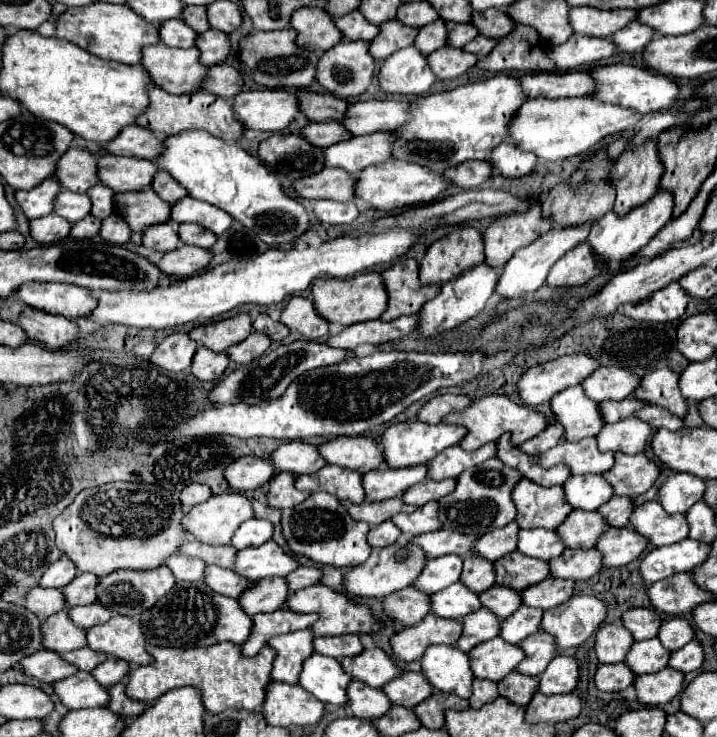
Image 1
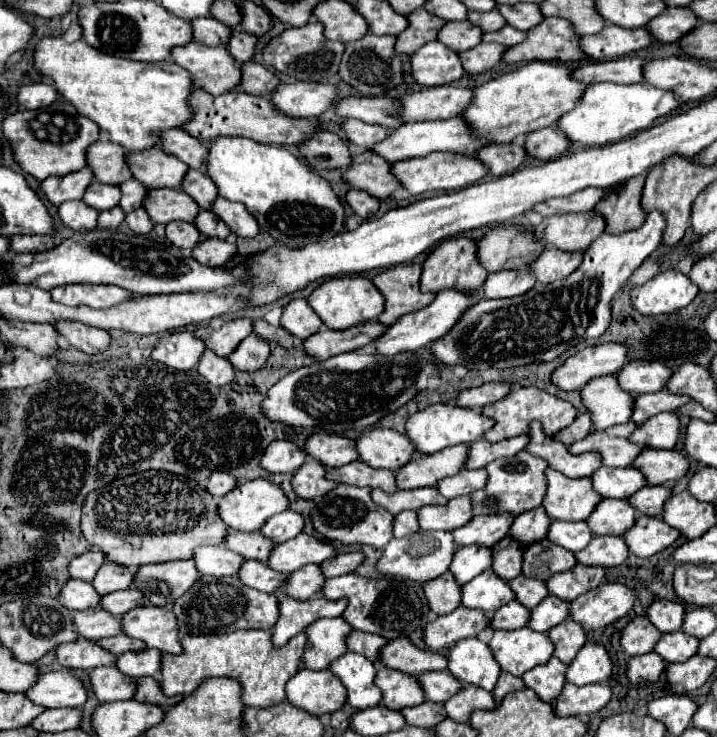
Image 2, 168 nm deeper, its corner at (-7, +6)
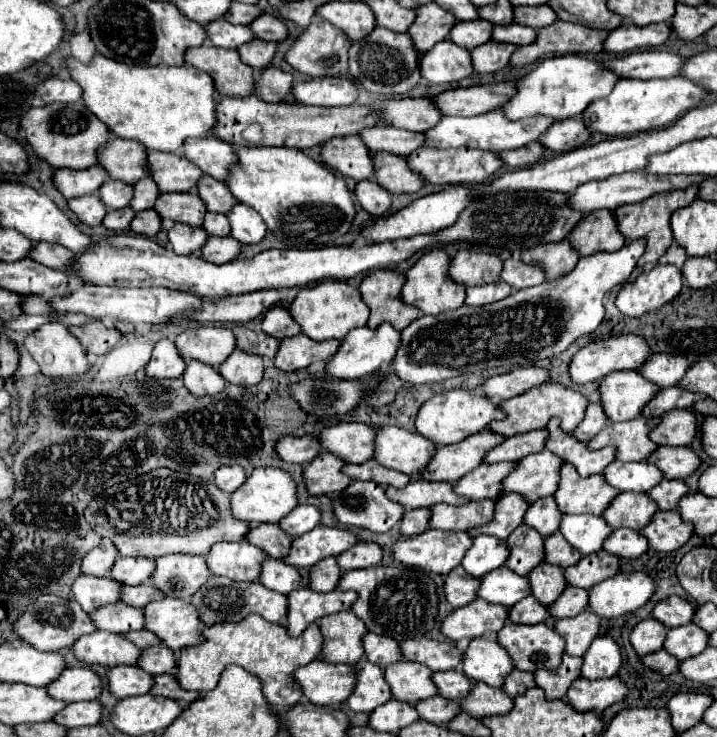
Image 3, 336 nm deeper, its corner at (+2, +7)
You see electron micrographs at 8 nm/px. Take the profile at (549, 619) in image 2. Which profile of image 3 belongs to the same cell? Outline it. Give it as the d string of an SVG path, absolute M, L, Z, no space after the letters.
M570 587L560 595L560 599L554 605L550 605L550 613L554 619L576 617L586 609L588 609L588 589L578 587Z

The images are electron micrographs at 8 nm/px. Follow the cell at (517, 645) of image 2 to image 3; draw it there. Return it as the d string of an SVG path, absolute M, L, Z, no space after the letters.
M506 623L506 627L498 633L498 641L508 649L508 653L512 653L516 669L556 669L562 663L564 637L560 637L552 625Z

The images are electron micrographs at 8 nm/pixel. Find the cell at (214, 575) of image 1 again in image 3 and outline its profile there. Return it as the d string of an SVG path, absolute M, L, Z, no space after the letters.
M268 559L264 561L264 569L260 575L260 583L266 585L272 591L288 595L290 591L308 587L310 583L310 569L298 569L294 565L288 565L280 559Z

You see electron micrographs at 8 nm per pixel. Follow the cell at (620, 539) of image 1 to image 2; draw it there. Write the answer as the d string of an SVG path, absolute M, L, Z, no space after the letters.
M639 516L635 524L623 534L623 540L629 548L629 554L639 558L649 558L667 546L671 546L681 534L661 522L661 518Z

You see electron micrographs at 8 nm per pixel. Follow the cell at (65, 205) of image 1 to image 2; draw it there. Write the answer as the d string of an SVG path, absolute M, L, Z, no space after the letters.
M93 182L93 186L87 186L87 190L83 194L85 204L99 212L115 208L117 198L121 198L121 192L117 190L117 186L109 186L109 184L101 184L101 182Z

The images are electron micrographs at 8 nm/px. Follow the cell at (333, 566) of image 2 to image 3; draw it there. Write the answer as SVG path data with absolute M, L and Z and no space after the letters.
M356 543L352 549L338 555L338 561L344 571L350 571L350 569L378 565L382 561L382 555L384 551L376 543Z

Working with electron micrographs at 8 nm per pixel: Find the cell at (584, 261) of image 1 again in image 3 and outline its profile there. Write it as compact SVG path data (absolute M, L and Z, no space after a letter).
M506 259L500 279L504 283L508 283L514 291L518 291L518 289L526 289L526 287L544 283L544 273L540 273L540 269L536 269L536 265L524 265L522 261Z

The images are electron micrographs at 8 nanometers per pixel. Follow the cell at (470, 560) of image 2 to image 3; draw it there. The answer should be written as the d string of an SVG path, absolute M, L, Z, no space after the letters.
M476 535L472 549L466 553L462 567L472 577L484 577L486 573L506 565L510 557L508 543L492 535Z

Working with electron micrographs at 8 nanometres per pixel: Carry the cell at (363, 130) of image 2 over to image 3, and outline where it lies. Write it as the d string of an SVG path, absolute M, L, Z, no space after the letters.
M380 125L380 129L364 129L360 137L372 151L388 151L402 157L408 157L426 141L424 133L412 133L412 131L396 129L390 125L388 127Z

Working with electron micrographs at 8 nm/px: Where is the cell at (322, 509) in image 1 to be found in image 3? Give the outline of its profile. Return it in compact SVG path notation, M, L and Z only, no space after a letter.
M352 481L350 487L346 487L342 493L334 495L334 513L338 517L338 521L342 525L356 525L356 527L364 527L376 533L386 533L390 531L394 525L400 523L402 515L404 515L404 507L396 501L390 501L386 497L386 491L382 485L374 483L374 481Z

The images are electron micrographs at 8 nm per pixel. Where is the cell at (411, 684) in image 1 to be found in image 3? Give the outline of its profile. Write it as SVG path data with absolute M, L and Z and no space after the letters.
M456 669L434 673L434 679L436 679L440 695L448 697L452 701L464 699L468 695L468 691L472 689L472 681L462 671L456 671Z

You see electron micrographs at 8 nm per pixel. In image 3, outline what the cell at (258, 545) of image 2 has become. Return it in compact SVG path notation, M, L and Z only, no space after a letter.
M258 523L250 527L248 541L264 549L272 559L284 559L290 553L292 537L278 523Z

